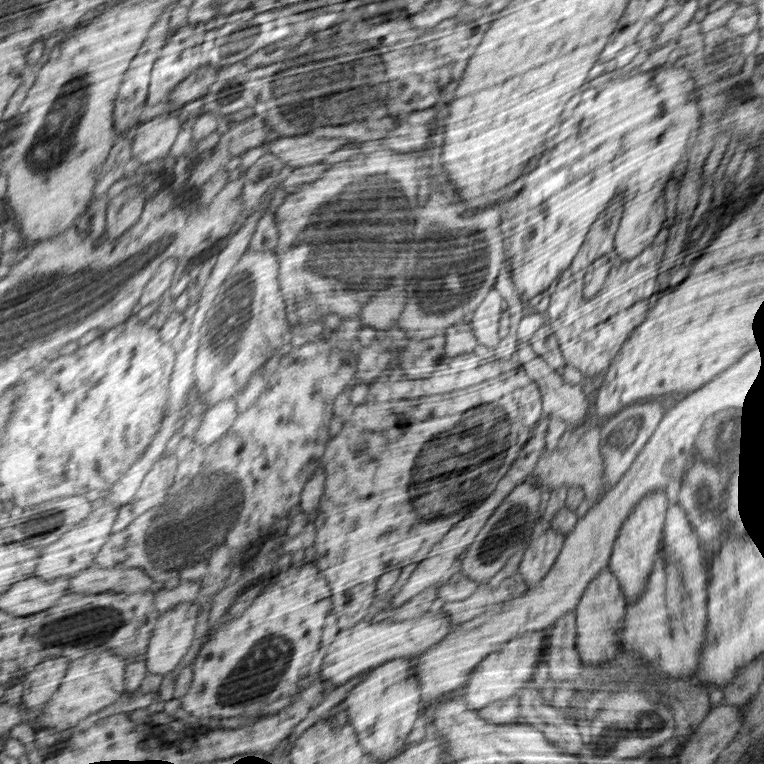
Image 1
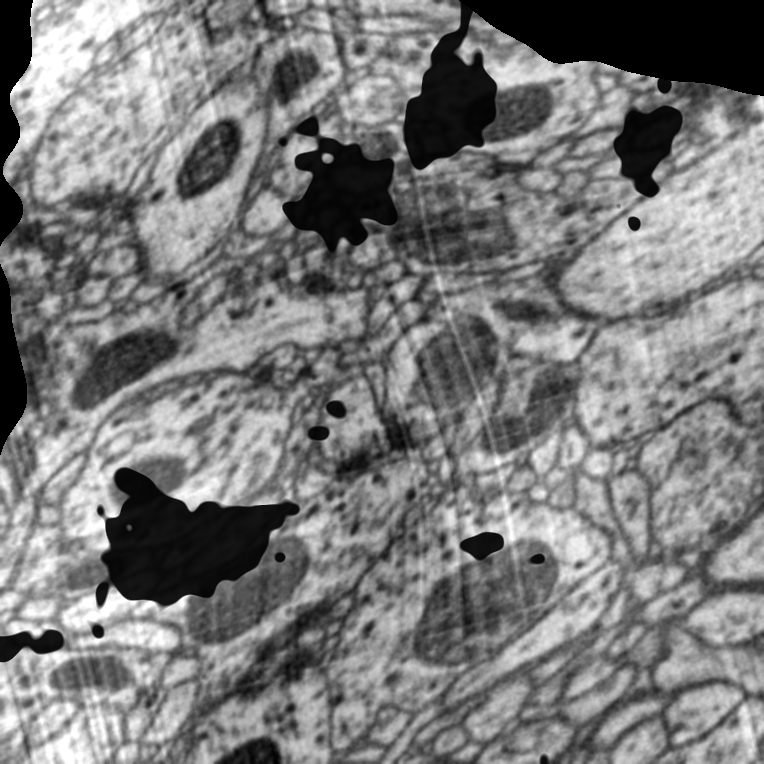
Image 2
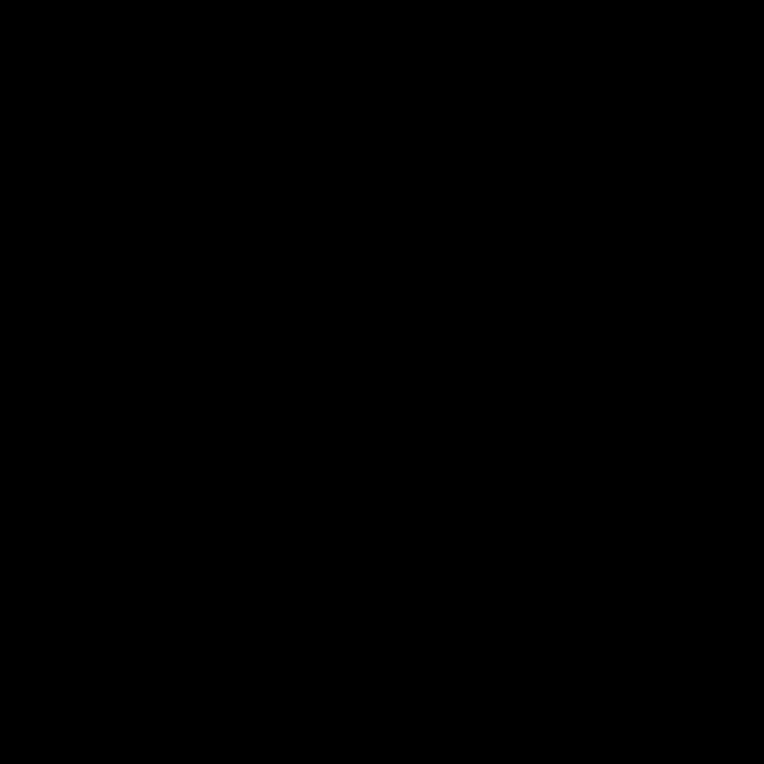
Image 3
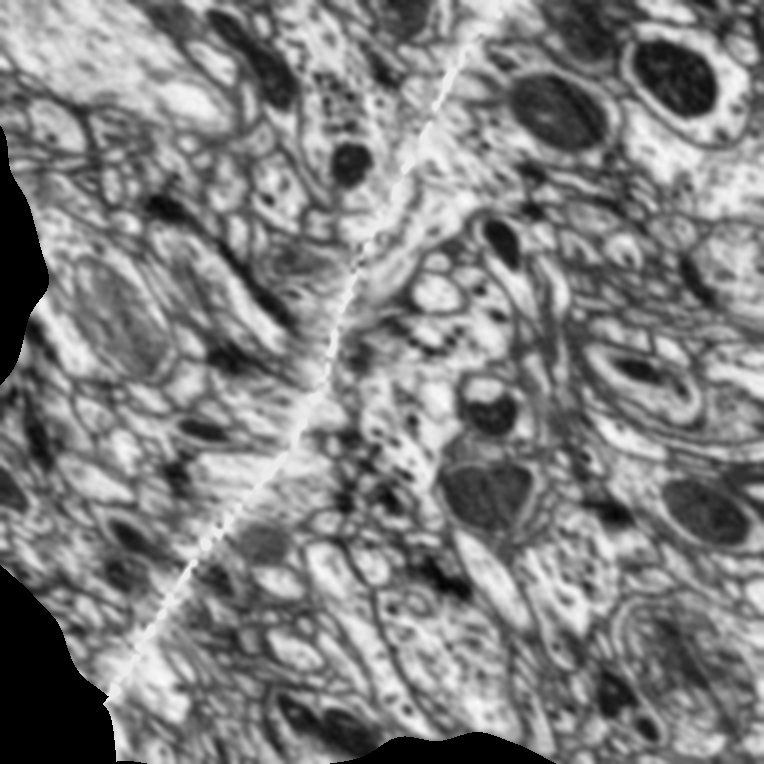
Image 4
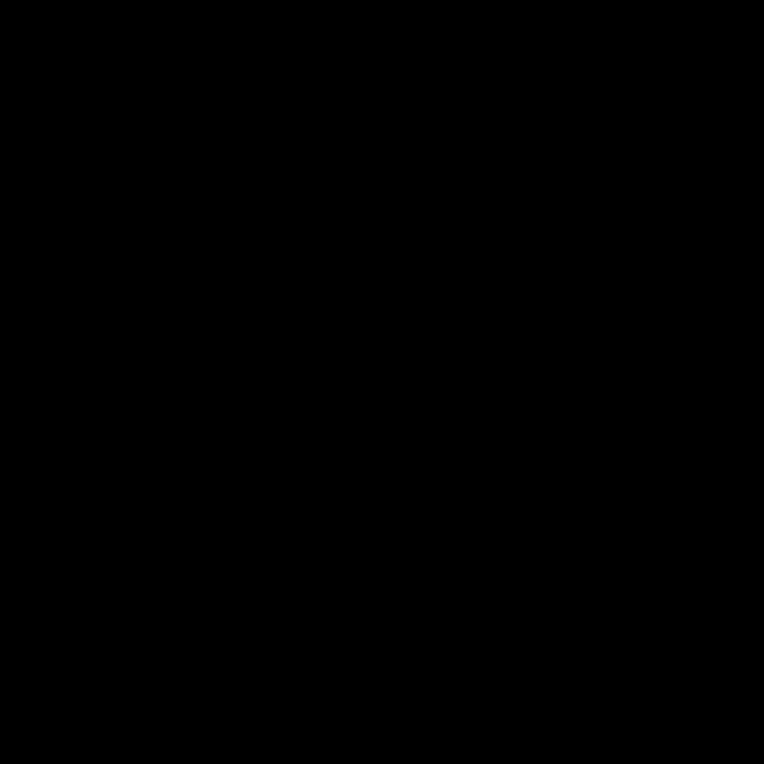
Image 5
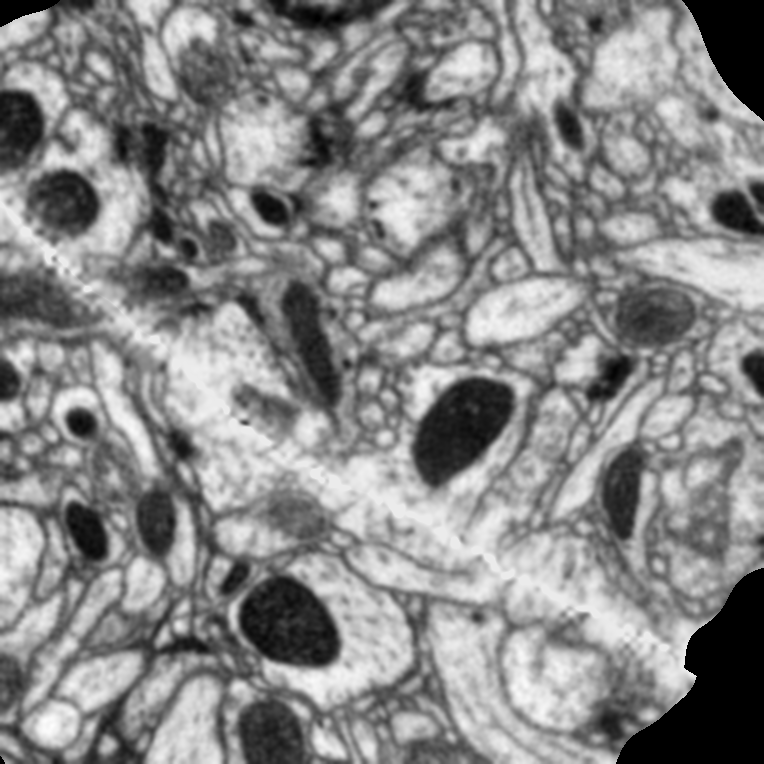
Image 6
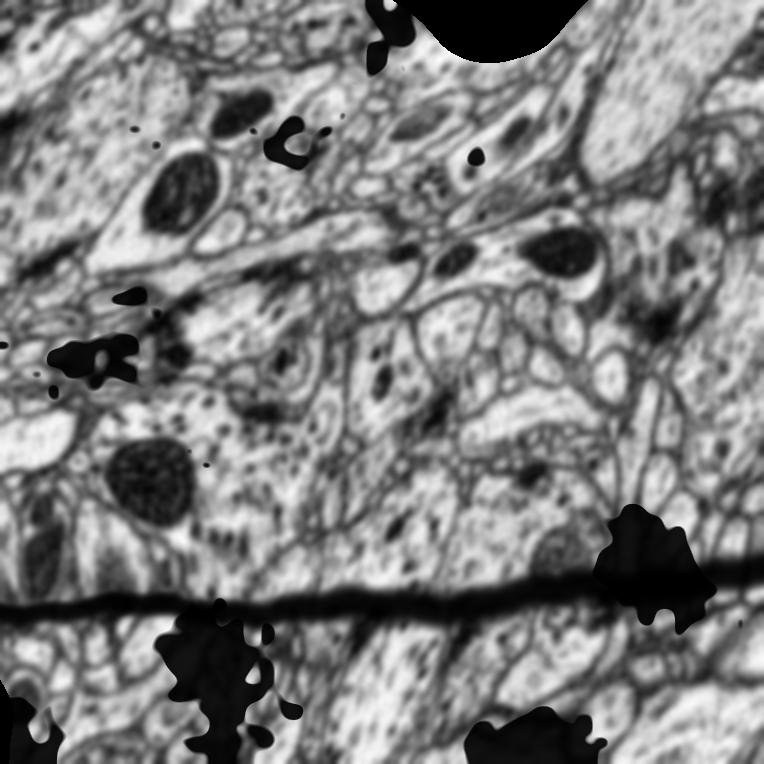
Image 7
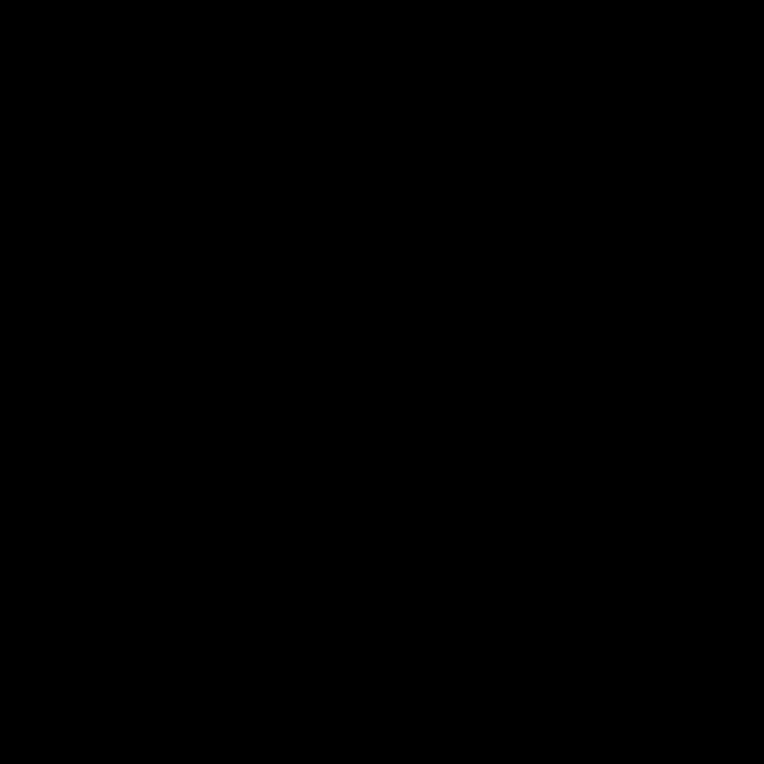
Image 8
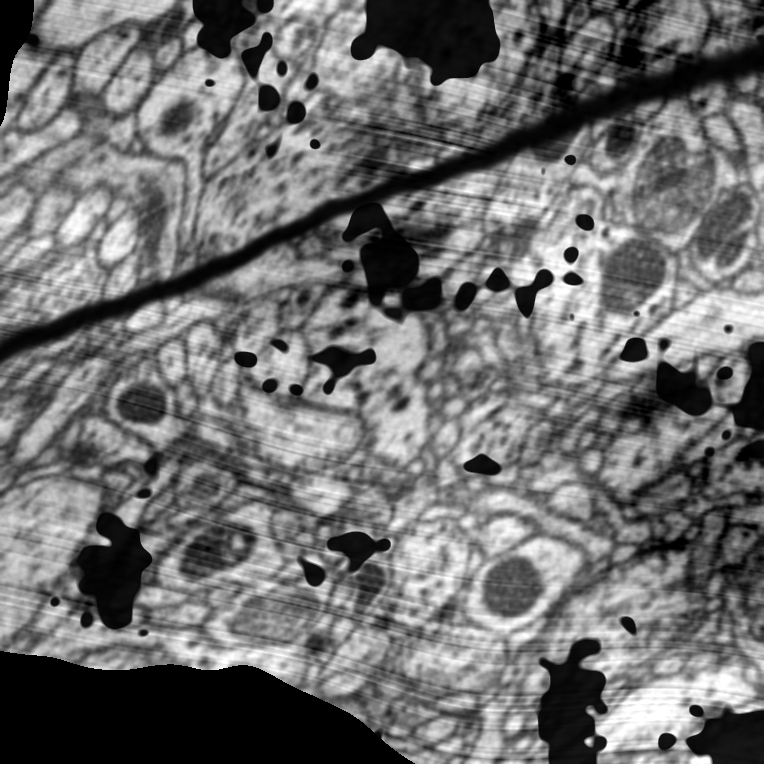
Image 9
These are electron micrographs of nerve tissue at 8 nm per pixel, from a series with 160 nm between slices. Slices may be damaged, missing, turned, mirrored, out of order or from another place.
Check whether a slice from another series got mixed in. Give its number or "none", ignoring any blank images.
6

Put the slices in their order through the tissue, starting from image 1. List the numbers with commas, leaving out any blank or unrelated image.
1, 2, 7, 9, 4

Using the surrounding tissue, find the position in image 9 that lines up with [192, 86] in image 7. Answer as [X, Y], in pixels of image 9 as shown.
[499, 686]

